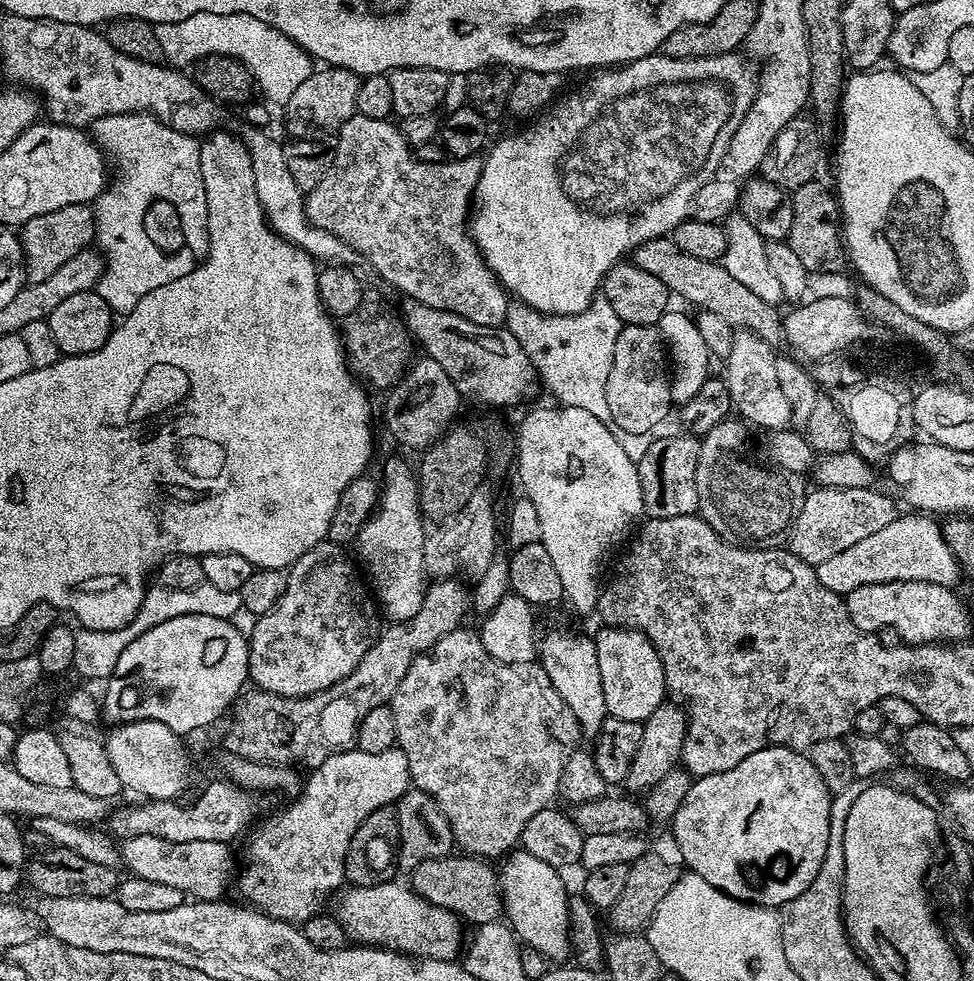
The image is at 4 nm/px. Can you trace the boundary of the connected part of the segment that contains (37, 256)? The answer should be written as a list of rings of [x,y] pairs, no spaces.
[[[87,204],[62,206],[62,210],[50,210],[50,214],[38,214],[22,225],[18,232],[20,249],[24,252],[24,274],[31,282],[50,278],[54,270],[70,262],[74,254],[85,251],[96,239],[96,214]]]

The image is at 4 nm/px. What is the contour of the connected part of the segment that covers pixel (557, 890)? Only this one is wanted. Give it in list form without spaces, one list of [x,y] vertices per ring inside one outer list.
[[[523,850],[507,853],[504,865],[499,865],[498,879],[502,893],[502,912],[513,932],[527,947],[538,950],[549,962],[569,959],[572,943],[568,929],[569,889],[564,889],[561,873],[550,862],[534,858]]]

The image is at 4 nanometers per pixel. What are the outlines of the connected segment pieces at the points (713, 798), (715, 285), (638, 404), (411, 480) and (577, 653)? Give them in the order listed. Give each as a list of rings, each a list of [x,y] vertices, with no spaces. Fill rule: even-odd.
[[[763,748],[750,758],[742,758],[738,766],[730,766],[730,770],[722,770],[718,774],[706,774],[693,779],[690,790],[686,790],[686,798],[682,798],[682,806],[672,815],[670,827],[672,836],[676,839],[676,848],[680,851],[680,856],[685,860],[687,871],[696,872],[710,886],[725,892],[727,896],[732,896],[736,900],[742,900],[750,904],[758,904],[773,910],[779,910],[783,904],[798,898],[818,878],[818,870],[822,866],[822,858],[826,858],[826,846],[830,838],[830,810],[832,809],[832,796],[828,791],[826,782],[822,782],[822,774],[814,770],[814,762],[808,760],[803,751],[795,748]]]
[[[660,237],[643,243],[633,249],[631,263],[640,269],[649,271],[668,288],[671,295],[676,295],[703,311],[718,315],[736,330],[750,331],[758,334],[763,341],[773,348],[784,344],[784,324],[781,311],[773,304],[765,302],[758,294],[753,294],[742,282],[731,277],[723,263],[696,258],[679,250],[671,237]]]
[[[626,324],[621,327],[614,346],[614,362],[610,362],[610,378],[606,378],[606,406],[610,406],[610,421],[615,427],[630,430],[630,434],[651,433],[674,408],[670,361],[659,327],[651,324]]]
[[[392,458],[384,464],[384,480],[380,503],[356,536],[354,549],[363,571],[368,577],[369,587],[374,591],[381,615],[396,623],[414,618],[422,606],[426,587],[425,538],[423,512],[420,511],[419,479],[415,469],[402,460]]]
[[[552,628],[543,633],[538,644],[538,662],[546,670],[554,690],[562,694],[562,702],[574,710],[578,726],[585,737],[595,738],[602,730],[602,722],[609,716],[606,698],[602,695],[602,673],[598,671],[598,650],[591,635],[571,632],[568,628]]]

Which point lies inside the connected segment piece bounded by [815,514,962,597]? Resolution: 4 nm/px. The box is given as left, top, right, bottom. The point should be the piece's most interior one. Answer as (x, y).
(913, 547)

